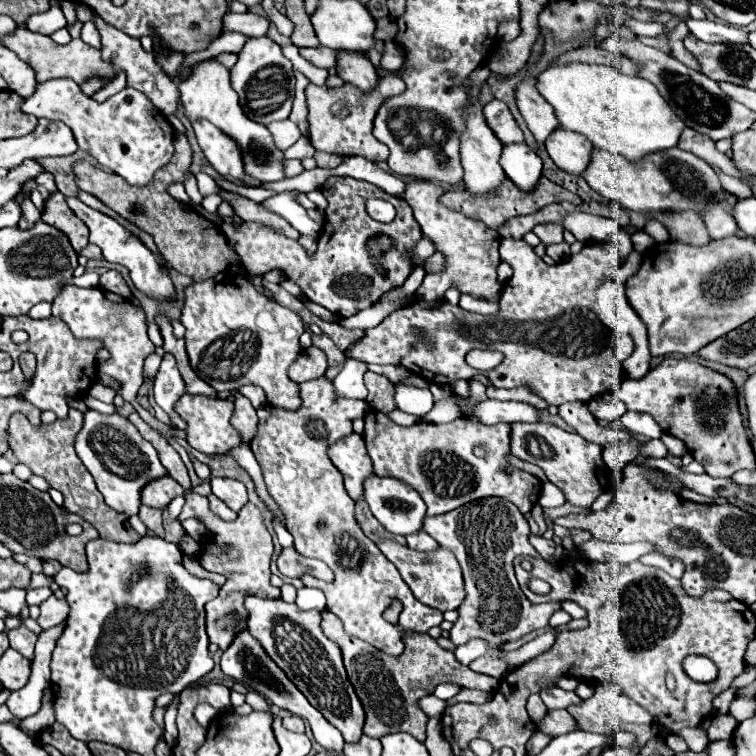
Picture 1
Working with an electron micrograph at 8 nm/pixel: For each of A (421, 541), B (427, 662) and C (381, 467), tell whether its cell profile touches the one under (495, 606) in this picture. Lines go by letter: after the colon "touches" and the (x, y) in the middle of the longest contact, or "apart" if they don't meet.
A: touches (430, 536)
B: touches (482, 673)
C: touches (479, 499)

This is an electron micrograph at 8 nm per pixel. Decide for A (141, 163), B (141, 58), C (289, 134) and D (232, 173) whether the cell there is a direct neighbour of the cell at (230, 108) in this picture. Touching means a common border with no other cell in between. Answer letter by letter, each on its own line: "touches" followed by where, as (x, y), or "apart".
A: apart
B: touches (178, 90)
C: touches (273, 140)
D: touches (228, 135)

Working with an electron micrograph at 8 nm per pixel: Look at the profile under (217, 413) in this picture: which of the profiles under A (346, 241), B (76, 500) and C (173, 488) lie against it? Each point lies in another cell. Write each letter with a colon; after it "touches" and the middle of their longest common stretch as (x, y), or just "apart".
A: apart
B: apart
C: apart

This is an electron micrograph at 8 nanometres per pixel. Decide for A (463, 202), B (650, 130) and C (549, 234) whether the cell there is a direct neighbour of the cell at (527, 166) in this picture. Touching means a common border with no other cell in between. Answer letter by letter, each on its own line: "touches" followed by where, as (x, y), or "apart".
A: touches (519, 187)
B: apart
C: apart

